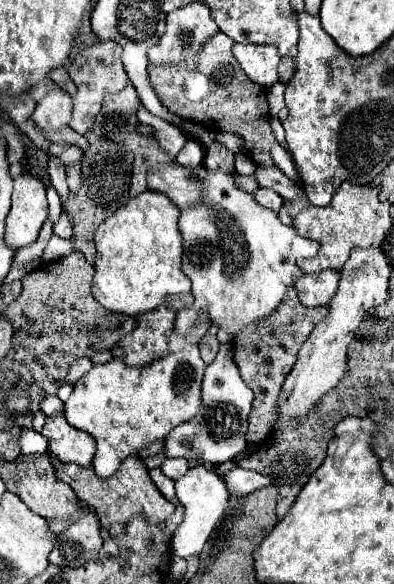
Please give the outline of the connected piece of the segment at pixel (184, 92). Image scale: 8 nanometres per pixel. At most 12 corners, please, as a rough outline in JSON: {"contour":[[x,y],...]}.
{"contour":[[213,35],[179,65],[149,65],[175,115],[245,139],[275,167],[265,87]]}

